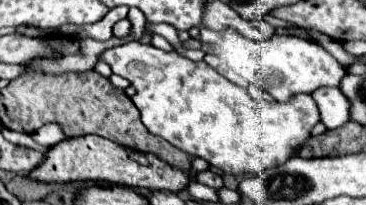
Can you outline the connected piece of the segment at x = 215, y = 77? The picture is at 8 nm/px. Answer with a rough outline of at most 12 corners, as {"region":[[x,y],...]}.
{"region":[[133,40],[99,62],[141,122],[225,174],[309,140],[309,94],[253,100],[175,50]]}

